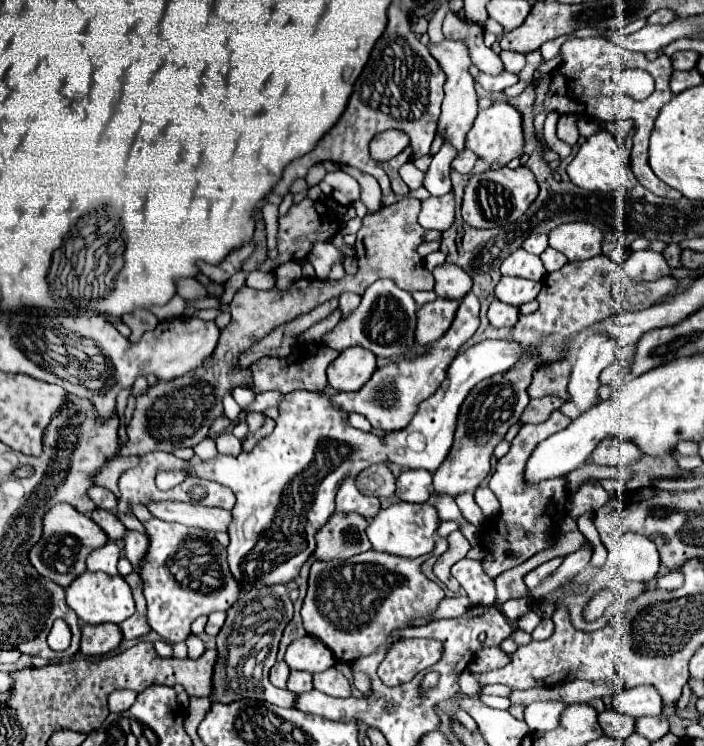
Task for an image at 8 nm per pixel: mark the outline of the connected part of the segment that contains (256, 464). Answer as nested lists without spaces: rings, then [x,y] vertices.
[[[482,340],[462,354],[454,358],[454,362],[448,368],[446,380],[438,388],[436,394],[432,394],[428,400],[424,400],[412,418],[410,426],[406,430],[386,434],[382,440],[370,432],[356,430],[348,424],[348,412],[332,404],[330,396],[318,394],[318,392],[306,392],[306,390],[294,390],[290,394],[284,394],[284,398],[278,404],[278,418],[272,434],[262,438],[252,452],[240,452],[238,456],[230,454],[216,454],[212,460],[200,460],[198,456],[192,456],[188,470],[158,470],[156,474],[156,486],[160,490],[168,490],[178,486],[186,480],[186,476],[198,476],[206,480],[214,480],[222,486],[228,486],[236,496],[236,506],[232,508],[232,522],[228,526],[230,544],[228,544],[228,566],[234,578],[238,578],[238,584],[242,586],[242,592],[262,586],[274,586],[274,584],[288,584],[294,580],[302,568],[302,564],[312,556],[316,548],[316,532],[328,522],[328,518],[336,510],[336,492],[338,486],[348,478],[360,474],[364,468],[376,462],[394,462],[404,468],[424,468],[428,472],[438,470],[438,466],[444,462],[452,448],[454,432],[456,432],[456,420],[460,406],[468,392],[482,380],[510,370],[514,362],[522,356],[522,346],[508,340]]]

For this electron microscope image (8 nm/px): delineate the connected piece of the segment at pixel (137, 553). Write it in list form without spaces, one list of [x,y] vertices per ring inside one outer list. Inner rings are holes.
[[[126,530],[124,534],[124,556],[130,560],[134,570],[138,570],[138,562],[142,562],[142,554],[146,550],[146,534],[138,530]]]

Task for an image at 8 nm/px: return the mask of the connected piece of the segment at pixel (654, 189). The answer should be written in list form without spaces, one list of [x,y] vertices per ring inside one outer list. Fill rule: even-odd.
[[[572,38],[562,44],[560,54],[564,56],[564,62],[554,70],[550,82],[548,96],[544,100],[544,110],[554,110],[560,114],[588,114],[592,118],[598,118],[601,123],[632,120],[634,128],[640,130],[640,142],[632,144],[630,152],[630,166],[636,176],[636,180],[648,188],[652,194],[658,194],[662,198],[674,198],[678,200],[682,194],[678,190],[672,190],[666,186],[656,174],[650,170],[648,162],[649,138],[654,128],[654,120],[660,112],[660,108],[670,102],[672,92],[670,92],[670,76],[674,72],[672,62],[668,56],[658,56],[656,60],[646,60],[644,54],[620,48],[618,44],[606,40],[606,38]],[[626,68],[642,68],[648,70],[648,74],[656,82],[656,92],[652,92],[646,100],[634,100],[628,94],[622,92],[620,86],[620,74]]]

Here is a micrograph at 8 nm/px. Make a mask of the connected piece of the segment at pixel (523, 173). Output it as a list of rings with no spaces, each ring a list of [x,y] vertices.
[[[520,166],[516,170],[510,170],[510,168],[486,170],[482,174],[470,176],[464,188],[462,218],[472,228],[504,226],[504,224],[518,220],[528,210],[528,206],[536,200],[536,196],[538,196],[538,182],[526,166]]]

